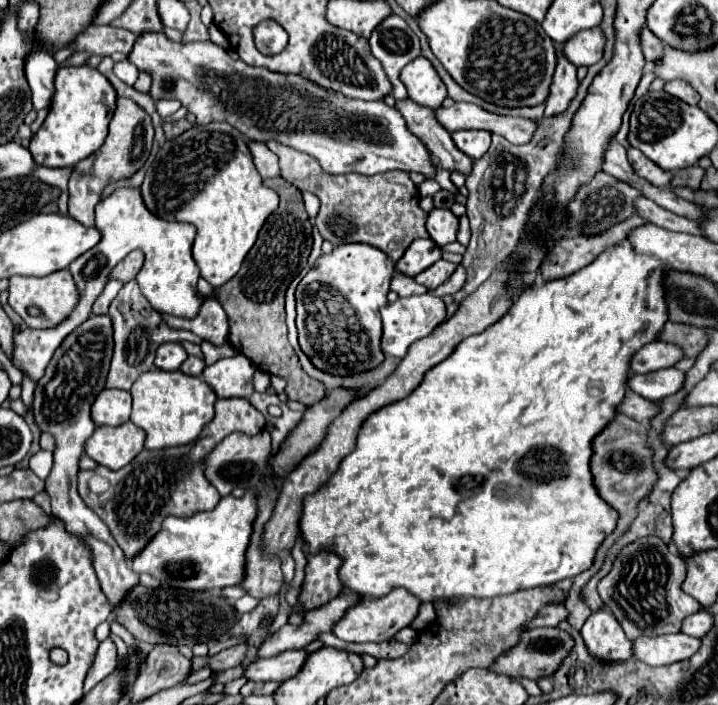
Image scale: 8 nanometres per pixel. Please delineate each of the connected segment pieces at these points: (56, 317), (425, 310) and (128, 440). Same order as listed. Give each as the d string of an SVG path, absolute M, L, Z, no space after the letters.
M57 270L51 272L47 276L13 276L9 278L9 304L11 308L25 320L25 324L29 328L55 328L57 324L65 322L65 318L69 318L73 314L73 308L79 302L79 288L75 288L75 282L71 278L69 270Z
M421 294L421 296L411 296L411 298L397 298L397 302L387 304L381 308L383 316L383 338L381 338L381 350L385 354L403 358L409 350L409 346L415 340L421 340L429 336L443 320L445 320L445 304L441 298L433 294Z
M133 422L121 426L99 426L95 434L87 440L85 452L101 466L109 470L119 470L129 464L141 450L145 442L145 432Z

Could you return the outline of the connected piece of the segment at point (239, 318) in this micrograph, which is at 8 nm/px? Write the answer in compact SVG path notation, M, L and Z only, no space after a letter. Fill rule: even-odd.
M281 176L267 178L265 184L279 194L281 204L263 224L257 244L249 250L249 256L245 256L237 276L233 276L229 284L215 288L215 298L229 318L227 342L231 342L231 346L239 354L247 356L259 370L281 376L287 382L285 394L289 400L311 406L325 396L325 384L311 378L301 368L301 362L287 340L285 324L285 290L291 280L307 266L307 256L313 244L311 224L305 212L301 190L297 186L291 186ZM269 366L279 366L279 370L267 370Z

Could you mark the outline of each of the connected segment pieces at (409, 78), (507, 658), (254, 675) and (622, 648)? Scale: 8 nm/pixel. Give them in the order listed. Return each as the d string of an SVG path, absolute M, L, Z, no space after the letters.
M419 56L417 60L409 62L403 68L401 82L405 84L407 94L413 102L427 106L431 110L439 108L447 96L447 88L443 80L437 76L437 70L425 56Z
M533 628L523 632L521 644L517 644L517 648L509 648L505 656L499 656L489 670L497 674L505 674L509 678L525 676L525 678L537 680L541 676L551 676L571 648L573 648L573 638L567 632L559 628Z
M287 650L275 658L255 660L243 670L243 676L253 682L283 682L301 670L305 658L305 650Z
M607 608L591 612L581 628L581 636L589 652L599 660L629 660L633 656L631 640L621 632L621 624Z

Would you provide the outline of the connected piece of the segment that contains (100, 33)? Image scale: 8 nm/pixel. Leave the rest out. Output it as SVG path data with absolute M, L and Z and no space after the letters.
M87 26L83 32L75 36L73 42L67 44L67 48L73 52L89 52L99 56L111 56L113 52L121 52L127 56L133 42L133 32L125 32L125 28Z

